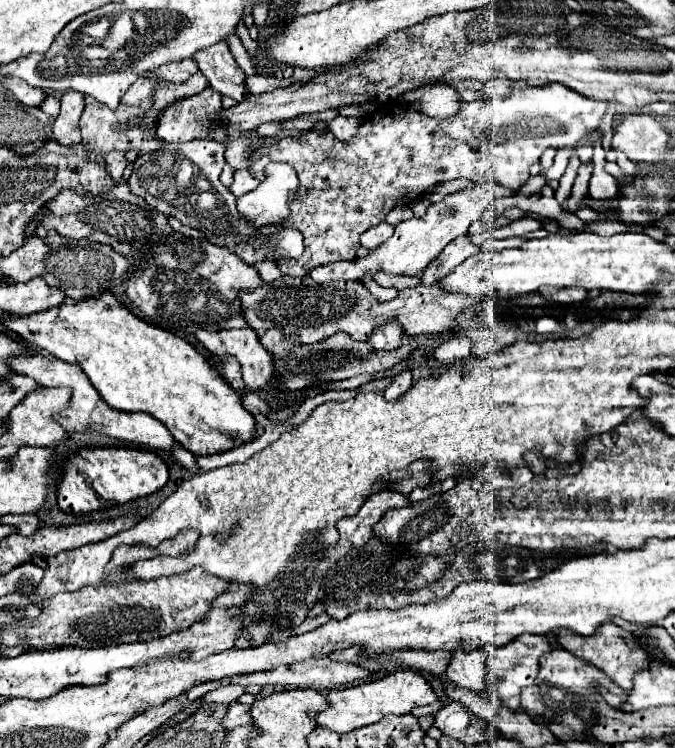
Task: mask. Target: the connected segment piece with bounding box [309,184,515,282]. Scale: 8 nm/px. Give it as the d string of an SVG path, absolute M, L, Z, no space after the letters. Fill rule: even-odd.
M477 184L475 188L469 190L459 190L451 196L447 196L439 204L431 204L427 214L423 218L411 218L395 226L395 234L385 240L381 246L375 250L369 250L367 256L355 258L355 260L341 260L333 264L321 264L309 270L309 278L315 282L331 282L331 280L357 280L363 282L365 276L375 278L377 272L387 272L387 274L403 274L403 276L421 276L421 272L427 268L431 260L435 260L441 250L455 238L467 234L467 228L471 222L479 220L483 210L497 198L507 198L513 196L515 192L501 186L501 184Z

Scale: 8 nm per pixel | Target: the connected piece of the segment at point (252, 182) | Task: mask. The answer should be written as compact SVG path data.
M237 170L237 172L235 172L235 182L229 186L229 192L231 192L235 198L239 198L239 196L251 192L257 184L259 184L259 180L253 178L253 176L249 174L249 170Z

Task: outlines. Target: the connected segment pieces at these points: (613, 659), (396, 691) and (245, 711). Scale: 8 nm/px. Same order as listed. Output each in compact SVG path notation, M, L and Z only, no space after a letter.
M607 622L599 628L599 632L595 632L593 636L581 636L573 630L559 630L559 636L557 636L557 642L561 648L569 650L573 656L589 662L591 666L603 670L611 680L613 684L617 684L619 688L623 688L625 692L629 692L629 688L633 686L633 676L645 668L649 668L649 654L645 652L645 648L641 646L641 642L637 640L635 634L631 634L629 630L621 628L621 626L615 626L613 622Z
M395 670L381 680L365 682L365 684L343 688L343 690L329 690L325 698L329 702L329 708L325 708L319 714L311 714L311 718L321 728L329 728L333 732L357 730L361 726L379 722L387 714L409 714L415 706L437 702L437 696L433 694L431 684L421 674L415 674L413 670Z
M231 704L227 708L227 718L223 718L223 724L227 730L237 728L237 726L251 726L251 716L249 716L249 706L247 704Z

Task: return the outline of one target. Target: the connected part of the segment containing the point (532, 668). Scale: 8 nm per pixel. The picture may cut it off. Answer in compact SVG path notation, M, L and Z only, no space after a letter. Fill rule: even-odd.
M523 634L521 638L515 638L513 642L501 646L501 648L495 648L491 652L491 658L489 658L489 664L487 664L489 686L493 686L493 690L499 694L501 700L519 694L519 690L523 686L529 686L535 680L537 670L539 670L539 664L537 664L539 658L545 652L549 652L551 648L553 646L551 646L547 636L533 636L533 634Z

